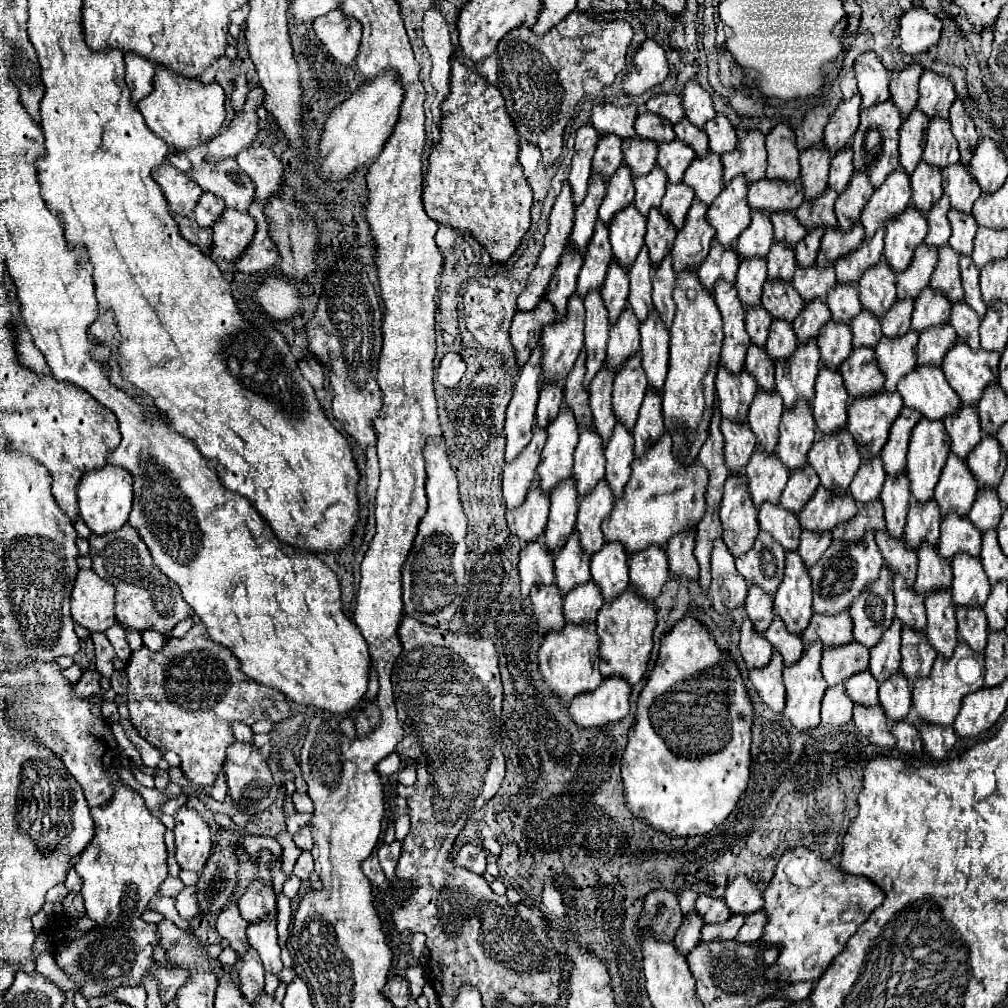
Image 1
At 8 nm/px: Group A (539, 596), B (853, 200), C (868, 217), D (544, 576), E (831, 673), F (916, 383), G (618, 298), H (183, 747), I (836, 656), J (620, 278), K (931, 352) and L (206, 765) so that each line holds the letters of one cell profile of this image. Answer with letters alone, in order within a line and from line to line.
A
B
C
D
E I
F
G J
H L
K

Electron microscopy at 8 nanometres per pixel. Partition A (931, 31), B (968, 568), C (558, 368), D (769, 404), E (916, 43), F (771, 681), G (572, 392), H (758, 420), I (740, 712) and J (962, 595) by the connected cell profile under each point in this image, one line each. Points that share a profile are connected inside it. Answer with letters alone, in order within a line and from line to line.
A E
B J
C
D H
F
G
I

